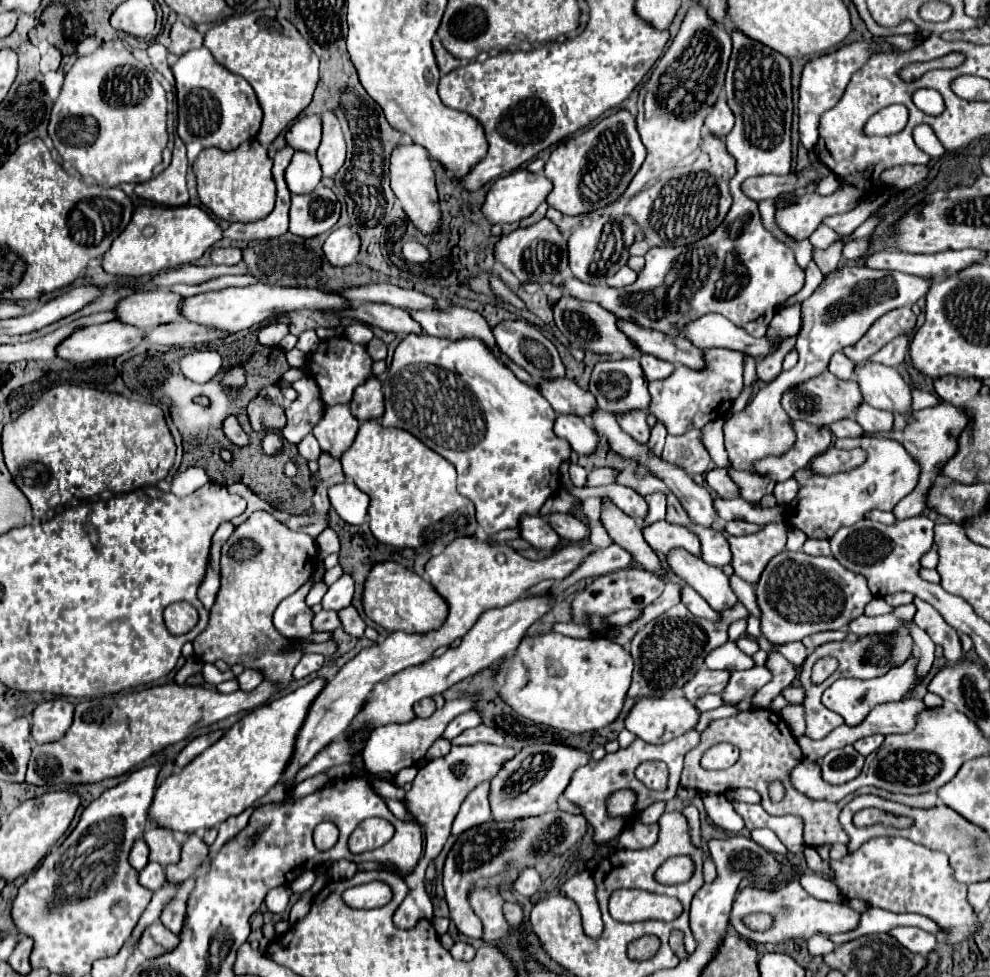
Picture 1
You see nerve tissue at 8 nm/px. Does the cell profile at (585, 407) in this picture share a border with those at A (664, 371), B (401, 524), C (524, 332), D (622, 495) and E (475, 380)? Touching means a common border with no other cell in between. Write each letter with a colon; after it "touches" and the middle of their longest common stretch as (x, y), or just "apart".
A: apart
B: apart
C: touches (551, 378)
D: apart
E: touches (546, 400)

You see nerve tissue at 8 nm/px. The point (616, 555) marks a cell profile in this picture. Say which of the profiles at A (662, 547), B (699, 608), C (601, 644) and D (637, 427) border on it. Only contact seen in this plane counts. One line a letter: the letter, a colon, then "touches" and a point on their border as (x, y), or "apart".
A: apart
B: apart
C: apart
D: apart

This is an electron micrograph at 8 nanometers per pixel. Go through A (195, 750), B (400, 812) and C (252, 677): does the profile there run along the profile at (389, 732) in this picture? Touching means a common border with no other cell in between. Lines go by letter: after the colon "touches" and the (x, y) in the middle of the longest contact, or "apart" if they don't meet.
A: apart
B: apart
C: apart

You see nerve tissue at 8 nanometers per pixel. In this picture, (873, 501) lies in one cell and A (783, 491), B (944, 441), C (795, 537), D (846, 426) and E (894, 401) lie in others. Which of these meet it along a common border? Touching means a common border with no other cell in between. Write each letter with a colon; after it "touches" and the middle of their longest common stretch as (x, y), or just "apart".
A: touches (799, 483)
B: touches (908, 454)
C: touches (799, 529)
D: touches (847, 437)
E: apart

